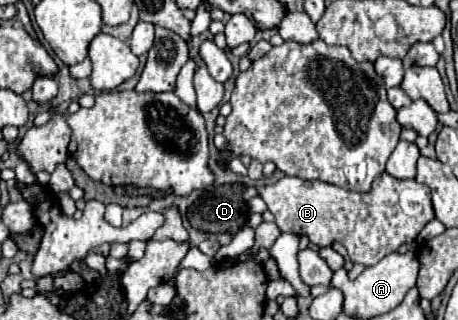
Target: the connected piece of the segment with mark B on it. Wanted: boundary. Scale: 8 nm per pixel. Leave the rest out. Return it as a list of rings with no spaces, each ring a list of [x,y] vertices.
[[[382,172],[370,192],[352,192],[320,180],[302,180],[284,176],[276,184],[258,188],[260,196],[268,204],[268,210],[276,218],[280,232],[292,232],[296,236],[306,234],[316,246],[330,246],[330,242],[342,242],[352,262],[374,266],[384,256],[396,252],[402,244],[416,240],[420,230],[434,218],[430,202],[430,188],[426,184],[410,180],[398,180],[388,172]]]

